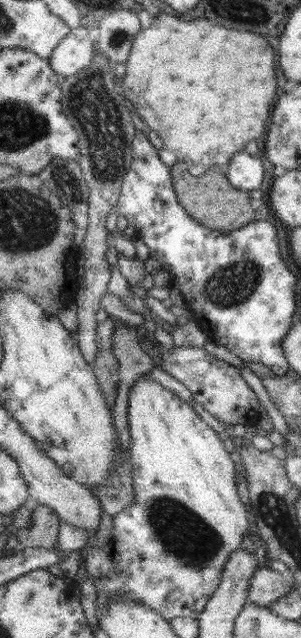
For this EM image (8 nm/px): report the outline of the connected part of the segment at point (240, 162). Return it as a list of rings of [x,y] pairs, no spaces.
[[[237,152],[237,156],[233,156],[224,167],[224,172],[231,187],[249,192],[259,190],[265,176],[263,162],[259,158],[249,156],[247,152]]]

